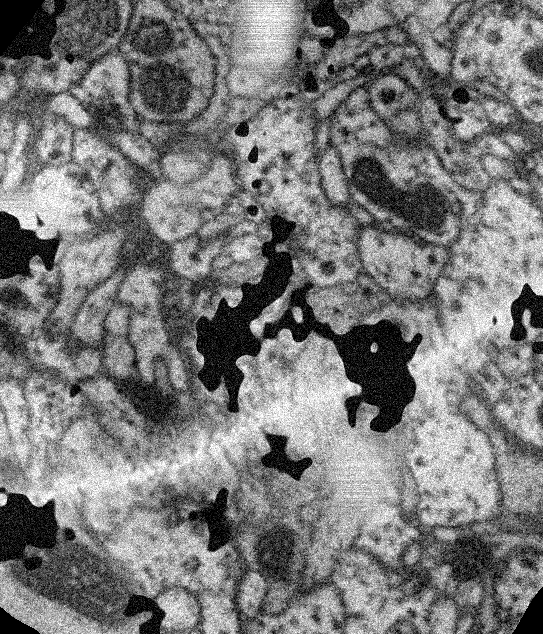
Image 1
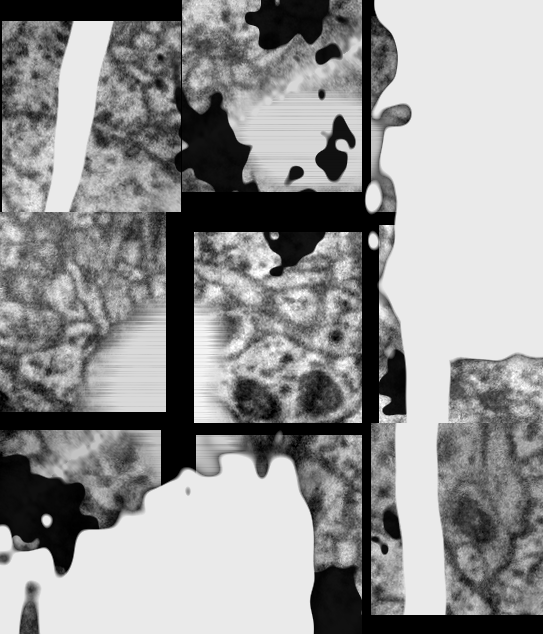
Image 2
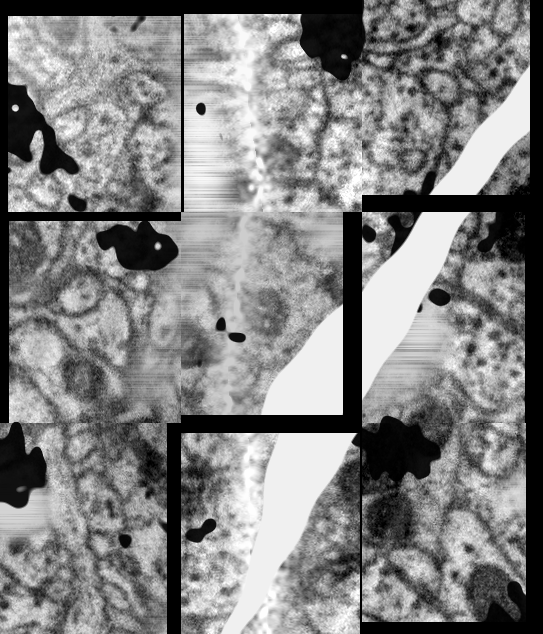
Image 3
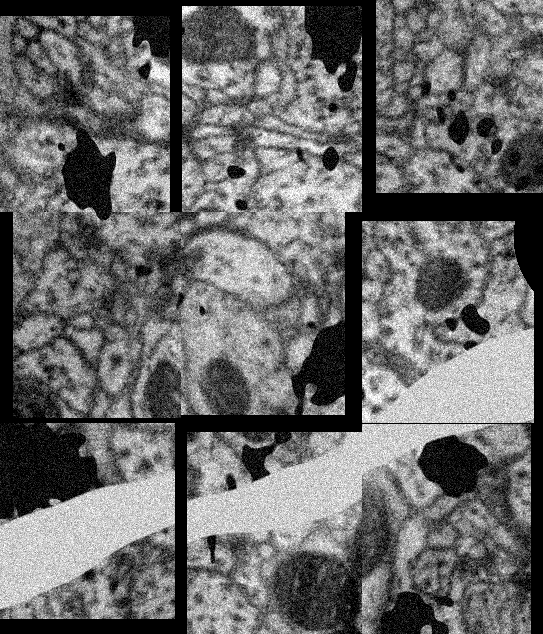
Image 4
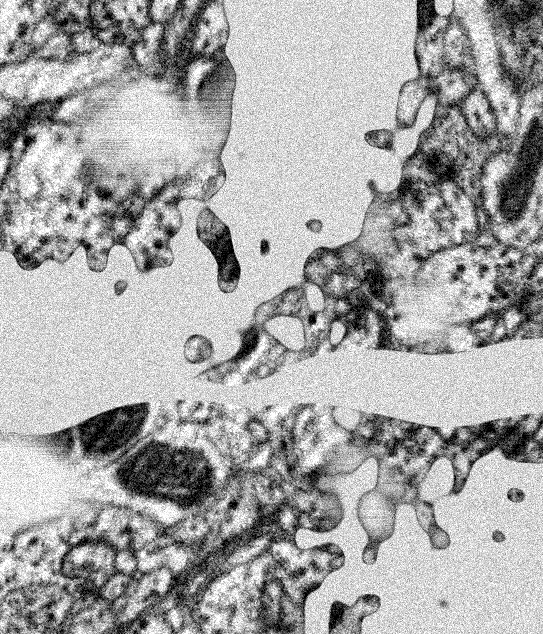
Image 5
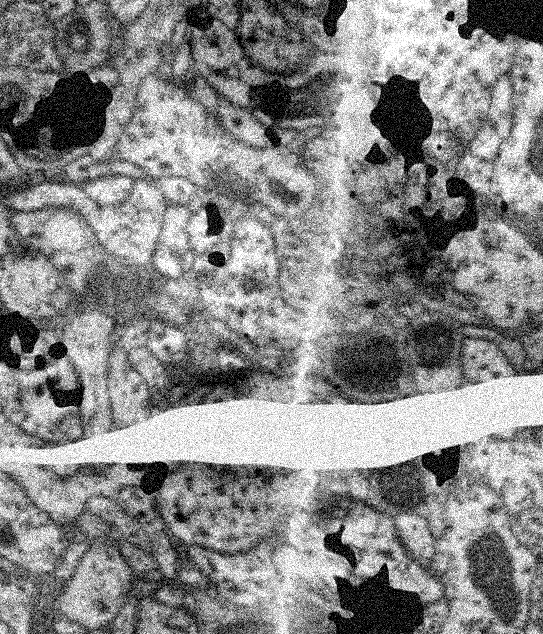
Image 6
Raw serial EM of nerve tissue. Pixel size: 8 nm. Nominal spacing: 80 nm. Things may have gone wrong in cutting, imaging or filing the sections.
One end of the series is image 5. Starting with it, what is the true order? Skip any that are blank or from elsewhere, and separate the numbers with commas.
5, 4, 3, 6, 1, 2

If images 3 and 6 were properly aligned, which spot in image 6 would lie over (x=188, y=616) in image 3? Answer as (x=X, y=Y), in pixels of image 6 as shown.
(x=196, y=551)

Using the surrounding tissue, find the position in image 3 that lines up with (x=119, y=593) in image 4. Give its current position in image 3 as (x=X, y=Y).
(x=151, y=505)

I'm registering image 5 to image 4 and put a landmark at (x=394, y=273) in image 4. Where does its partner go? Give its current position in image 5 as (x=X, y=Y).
(x=333, y=563)

